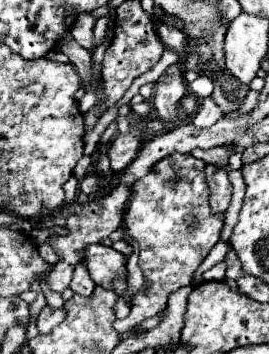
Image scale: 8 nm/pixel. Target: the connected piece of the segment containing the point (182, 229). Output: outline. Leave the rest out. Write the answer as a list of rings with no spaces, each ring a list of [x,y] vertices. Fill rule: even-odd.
[[[173,153],[153,165],[153,169],[131,187],[131,199],[127,201],[125,213],[123,213],[123,227],[125,231],[139,243],[139,267],[145,277],[145,285],[131,297],[131,313],[113,323],[114,329],[119,333],[129,333],[133,327],[137,327],[141,321],[159,315],[165,305],[167,297],[185,287],[191,285],[193,273],[201,265],[201,261],[207,257],[209,249],[219,241],[221,227],[225,221],[225,213],[213,215],[209,207],[209,189],[205,181],[205,163],[201,159],[195,159],[191,153]],[[193,217],[195,225],[189,225],[185,219]]]

